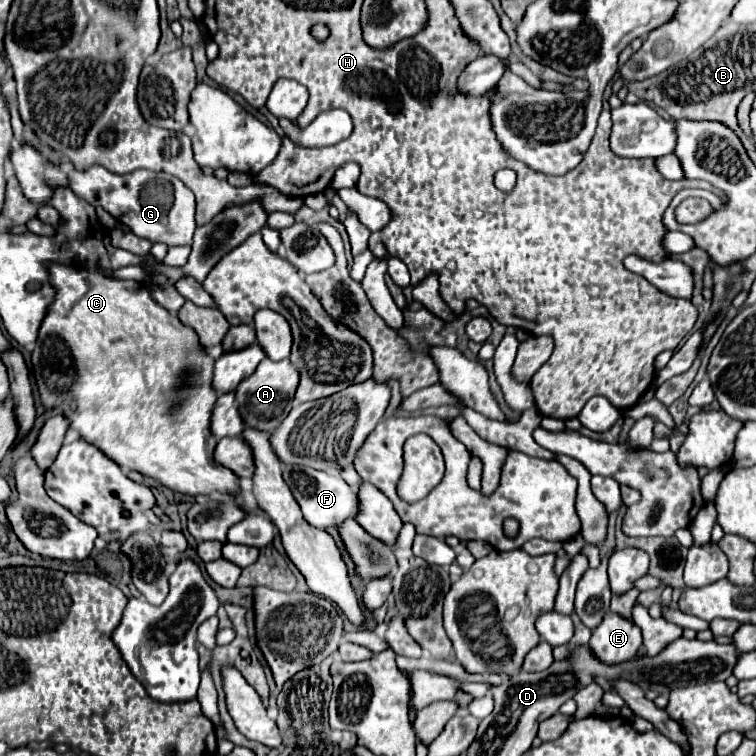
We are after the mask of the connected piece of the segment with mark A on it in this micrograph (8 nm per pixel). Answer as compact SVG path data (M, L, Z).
M264 358L258 364L258 370L254 372L254 376L242 380L242 384L236 388L236 402L244 424L248 428L262 430L262 432L276 430L292 410L296 388L298 388L298 370L290 364L288 358L282 362L272 362Z

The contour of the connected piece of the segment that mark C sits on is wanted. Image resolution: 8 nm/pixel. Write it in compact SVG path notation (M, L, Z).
M50 264L50 280L52 284L58 288L58 296L54 300L54 304L48 308L46 320L42 322L34 352L32 352L32 366L34 366L34 378L40 390L40 398L44 408L50 408L50 400L58 400L62 406L62 414L70 420L70 426L76 428L84 440L98 444L98 448L102 448L102 452L106 452L106 456L110 456L116 464L120 464L122 468L128 470L136 470L144 476L150 476L154 480L158 480L162 486L180 492L180 494L188 494L188 496L210 496L212 492L220 492L220 494L240 494L240 484L238 484L238 476L228 470L226 466L218 464L214 460L214 448L218 444L216 436L210 430L210 420L212 420L212 410L216 404L216 392L212 388L212 372L214 372L214 358L210 358L198 336L194 334L194 330L186 328L176 316L172 316L168 310L164 310L158 302L154 302L154 298L150 296L148 288L142 282L136 280L114 280L114 278L106 278L102 274L94 274L94 272L86 272L80 270L76 266L62 266L62 264Z

